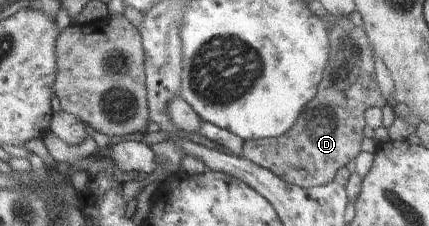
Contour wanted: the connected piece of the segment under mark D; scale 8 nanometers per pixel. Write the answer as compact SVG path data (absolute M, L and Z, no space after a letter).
M347 17L333 19L329 28L328 68L316 98L304 108L295 126L279 140L255 139L244 144L244 156L251 162L271 170L293 186L306 189L336 180L339 169L361 154L368 125L365 113L370 108L389 104L377 86L375 54L368 32L356 27Z

